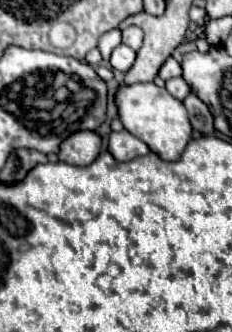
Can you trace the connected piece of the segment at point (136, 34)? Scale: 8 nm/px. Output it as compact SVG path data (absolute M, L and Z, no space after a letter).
M128 27L128 29L124 29L122 31L122 43L126 43L128 47L132 47L134 51L138 51L140 49L140 45L142 45L142 29L140 27Z

